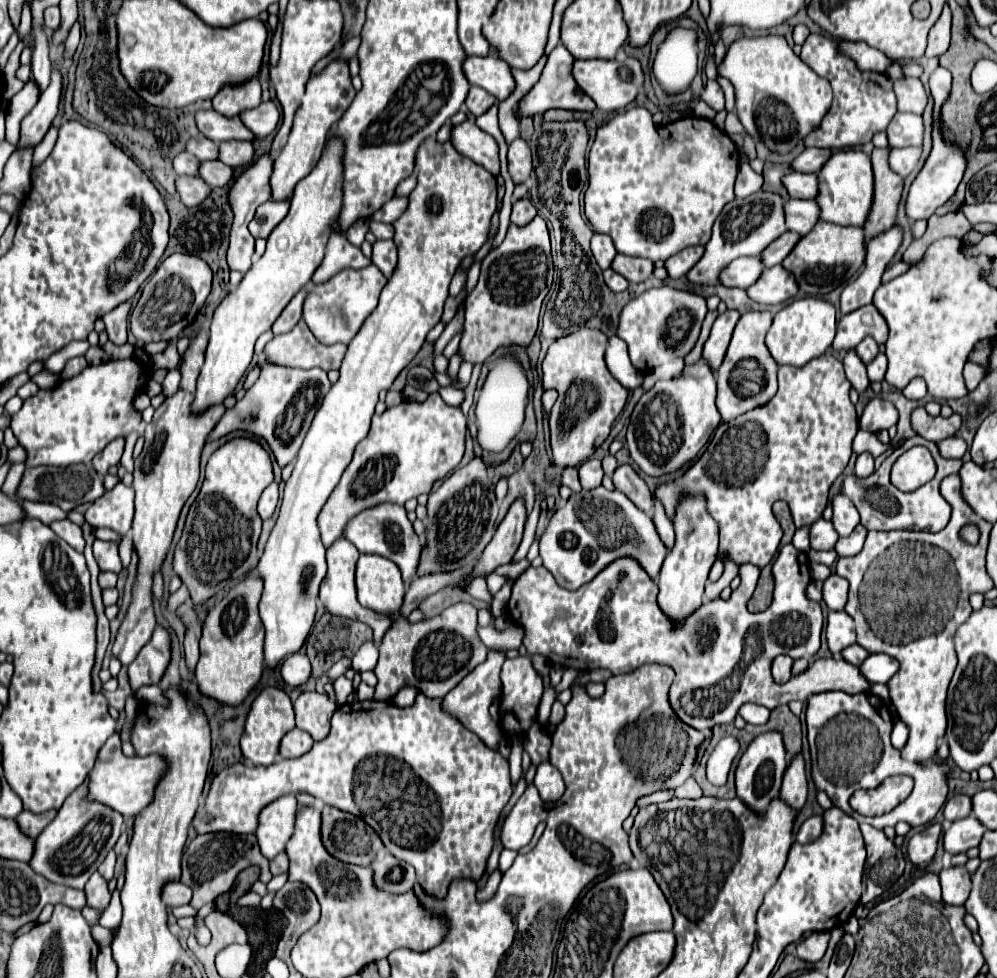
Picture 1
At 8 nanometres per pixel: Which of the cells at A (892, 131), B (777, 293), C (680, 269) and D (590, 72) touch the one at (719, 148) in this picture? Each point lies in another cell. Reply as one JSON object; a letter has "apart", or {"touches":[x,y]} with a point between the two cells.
{"A":"apart","B":"apart","C":{"touches":[683,248]},"D":{"touches":[620,109]}}

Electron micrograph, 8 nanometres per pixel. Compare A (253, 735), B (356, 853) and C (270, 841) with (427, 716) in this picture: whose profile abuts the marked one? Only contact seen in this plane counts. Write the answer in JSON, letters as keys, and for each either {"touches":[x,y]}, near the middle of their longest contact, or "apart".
{"A":{"touches":[260,764]},"B":{"touches":[361,819]},"C":{"touches":[267,804]}}

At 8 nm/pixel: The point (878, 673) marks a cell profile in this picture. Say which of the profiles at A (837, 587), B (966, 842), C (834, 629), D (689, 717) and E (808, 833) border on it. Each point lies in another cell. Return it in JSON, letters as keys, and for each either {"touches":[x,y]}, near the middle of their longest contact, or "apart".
{"A":"apart","B":"apart","C":"apart","D":{"touches":[863,676]},"E":"apart"}

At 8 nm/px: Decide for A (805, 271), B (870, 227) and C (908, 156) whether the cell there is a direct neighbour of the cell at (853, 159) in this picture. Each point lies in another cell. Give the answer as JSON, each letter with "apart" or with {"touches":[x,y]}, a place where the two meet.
{"A":{"touches":[839,224]},"B":{"touches":[872,191]},"C":"apart"}

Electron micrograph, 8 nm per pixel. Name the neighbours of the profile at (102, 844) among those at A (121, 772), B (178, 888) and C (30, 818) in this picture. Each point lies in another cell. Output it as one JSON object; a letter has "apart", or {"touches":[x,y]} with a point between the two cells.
{"A":{"touches":[106,806]},"B":"apart","C":{"touches":[44,825]}}

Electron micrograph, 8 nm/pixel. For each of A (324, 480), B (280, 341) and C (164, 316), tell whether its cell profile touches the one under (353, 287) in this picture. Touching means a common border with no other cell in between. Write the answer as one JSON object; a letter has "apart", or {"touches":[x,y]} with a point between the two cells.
{"A":{"touches":[371,312]},"B":{"touches":[318,339]},"C":"apart"}

